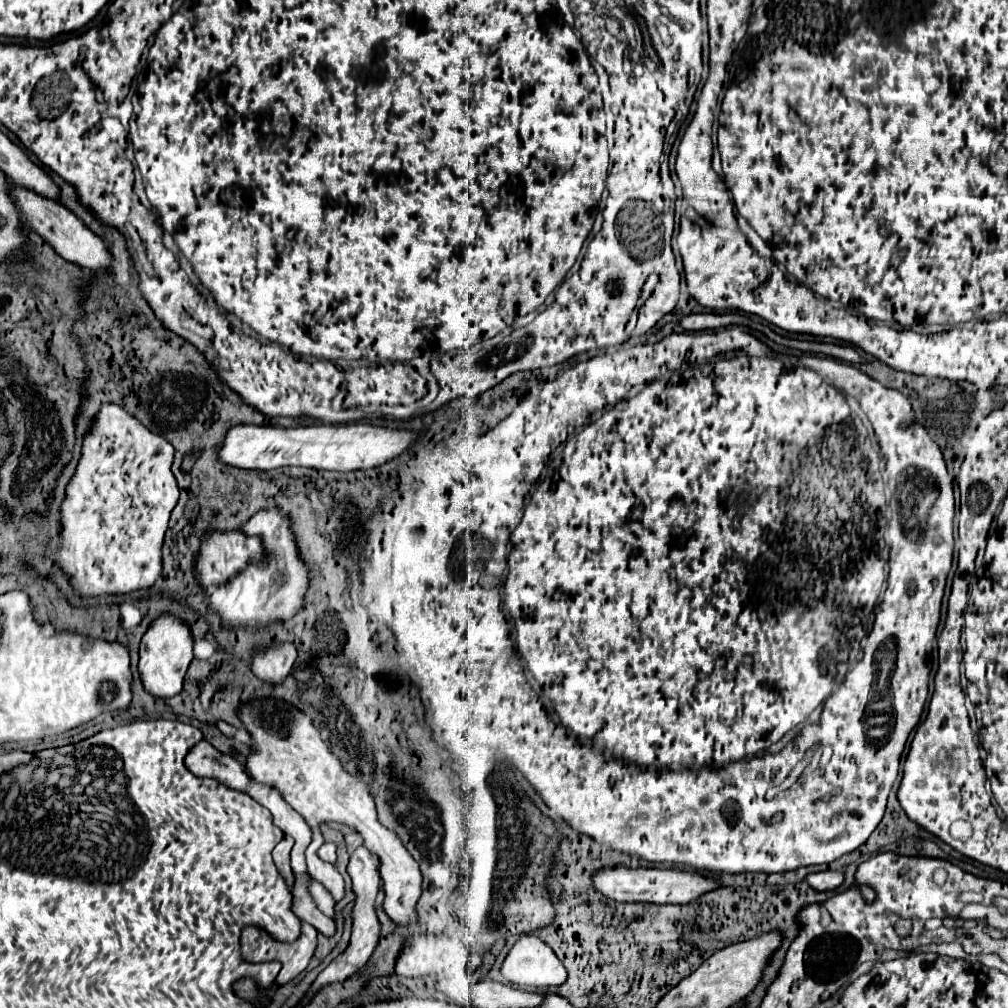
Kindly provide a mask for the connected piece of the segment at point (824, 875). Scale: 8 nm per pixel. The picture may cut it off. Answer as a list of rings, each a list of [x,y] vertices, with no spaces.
[[[820,871],[820,873],[810,873],[806,877],[806,883],[818,891],[830,891],[836,889],[840,883],[844,881],[844,873],[842,871]]]

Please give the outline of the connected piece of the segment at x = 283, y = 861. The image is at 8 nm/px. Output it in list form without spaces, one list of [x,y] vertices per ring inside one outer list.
[[[284,837],[272,851],[272,857],[274,857],[274,865],[278,869],[278,873],[284,877],[288,889],[294,887],[294,873],[292,873],[292,867],[290,867],[290,849],[292,849],[294,841],[290,837]]]

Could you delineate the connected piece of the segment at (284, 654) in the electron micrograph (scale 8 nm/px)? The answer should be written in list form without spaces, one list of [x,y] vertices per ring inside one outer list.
[[[282,643],[278,647],[270,647],[264,653],[254,655],[252,671],[258,679],[268,681],[270,685],[278,685],[286,681],[286,677],[292,673],[294,663],[296,663],[296,649],[294,645]]]

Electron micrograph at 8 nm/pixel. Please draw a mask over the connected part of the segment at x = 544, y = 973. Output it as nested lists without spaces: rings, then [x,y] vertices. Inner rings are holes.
[[[524,933],[512,947],[514,951],[510,949],[500,965],[500,973],[510,983],[524,987],[548,987],[566,981],[564,965],[540,937]]]

